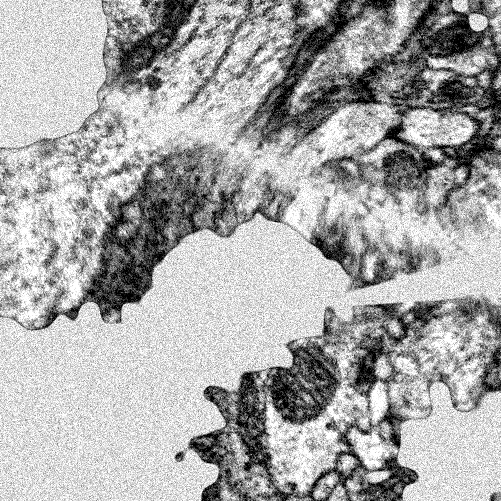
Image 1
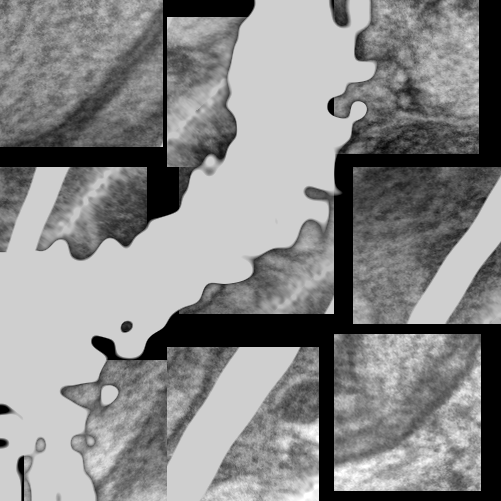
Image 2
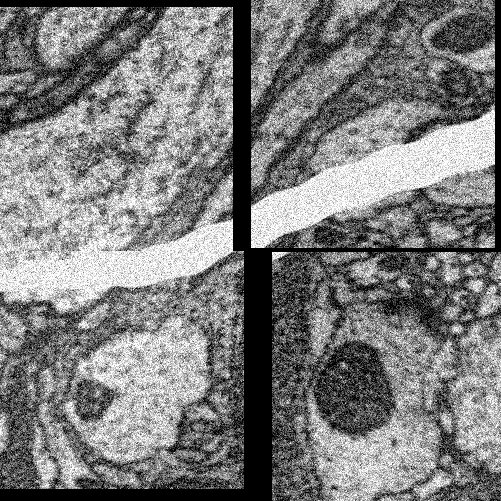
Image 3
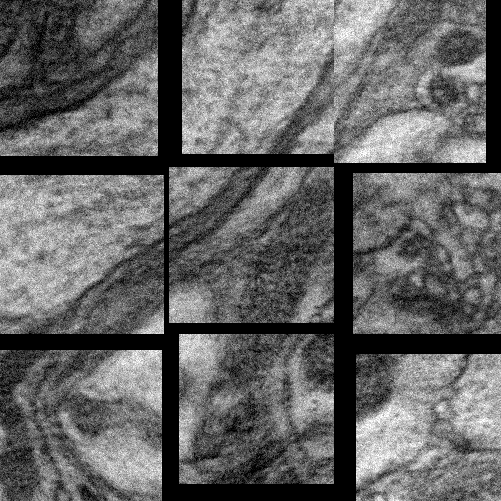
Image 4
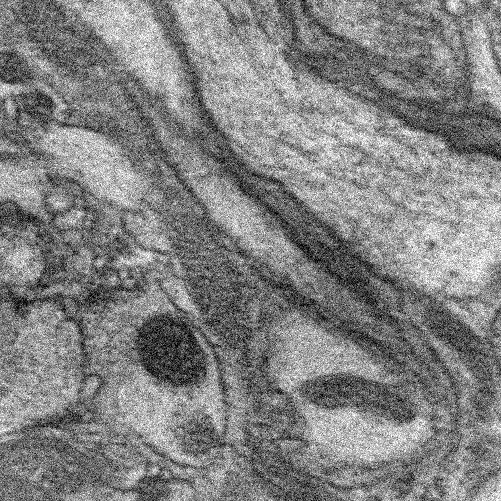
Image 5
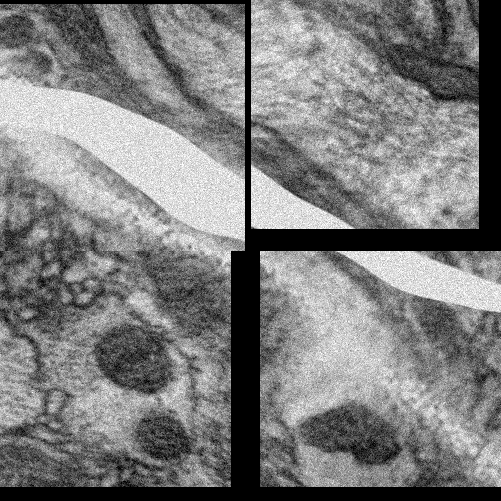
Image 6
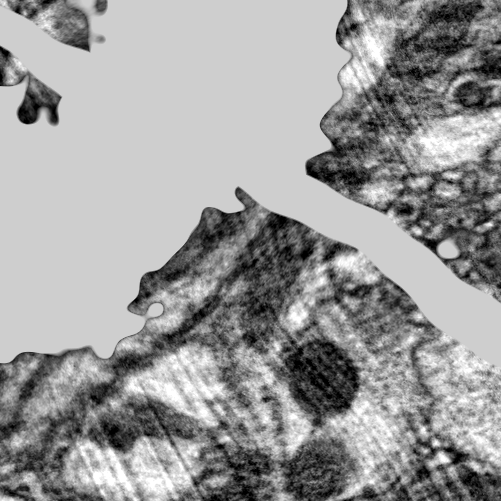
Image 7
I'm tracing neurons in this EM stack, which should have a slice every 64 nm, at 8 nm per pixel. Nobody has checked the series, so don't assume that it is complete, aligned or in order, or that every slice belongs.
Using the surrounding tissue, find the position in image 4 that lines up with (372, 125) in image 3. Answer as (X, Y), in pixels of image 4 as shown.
(374, 140)

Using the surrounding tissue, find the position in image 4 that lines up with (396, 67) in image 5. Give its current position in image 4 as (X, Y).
(94, 46)

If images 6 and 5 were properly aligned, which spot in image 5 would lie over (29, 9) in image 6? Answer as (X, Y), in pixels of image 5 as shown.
(16, 46)

